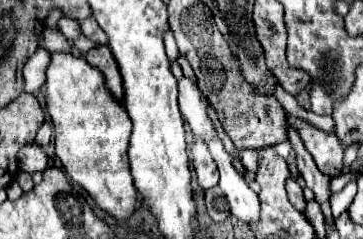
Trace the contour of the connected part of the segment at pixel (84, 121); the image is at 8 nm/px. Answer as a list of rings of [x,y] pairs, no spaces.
[[[53,53],[51,57],[45,87],[47,109],[55,131],[55,153],[73,183],[81,185],[97,207],[117,221],[125,221],[133,215],[137,203],[137,189],[127,159],[131,119],[107,91],[101,71],[91,67],[87,59],[69,53]]]

